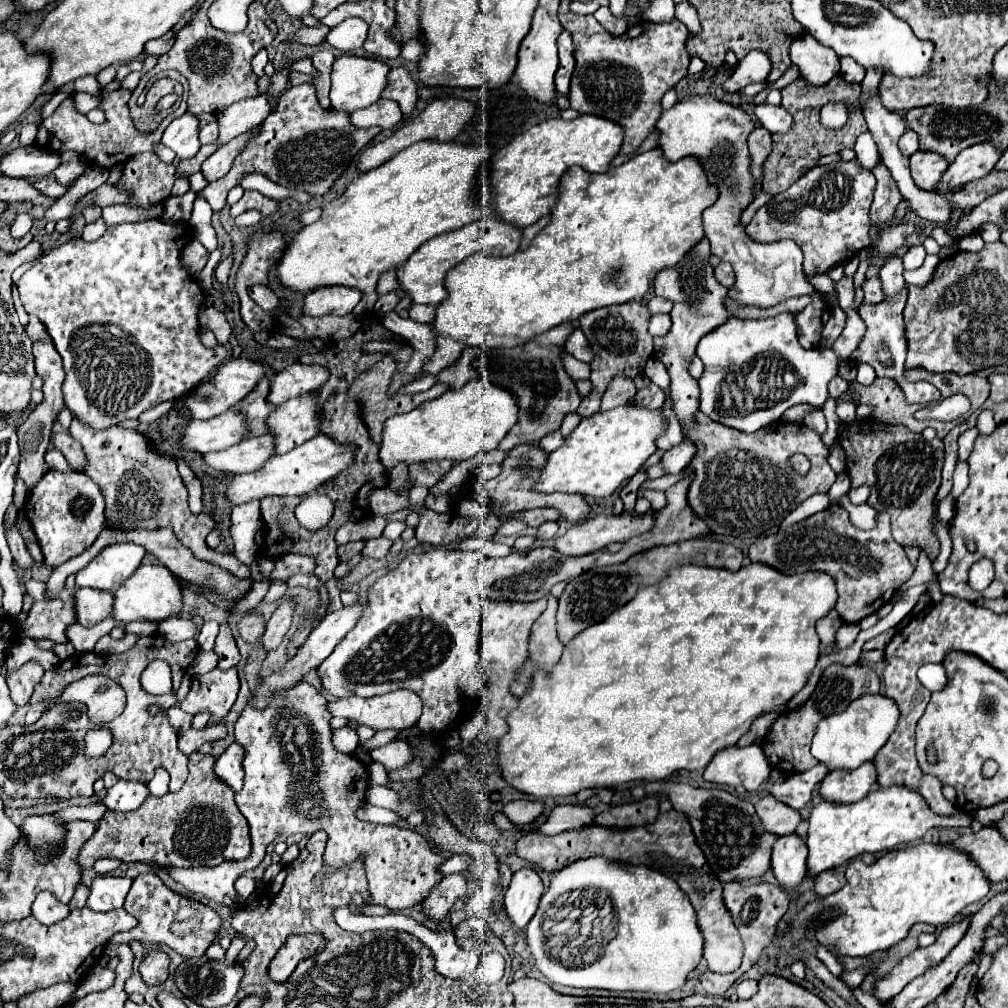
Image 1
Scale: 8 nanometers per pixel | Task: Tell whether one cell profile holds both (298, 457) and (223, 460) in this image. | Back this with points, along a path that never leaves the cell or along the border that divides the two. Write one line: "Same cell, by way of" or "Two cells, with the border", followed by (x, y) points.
Two cells, with the border (235, 475), (254, 472), (255, 470), (258, 470), (273, 455)

